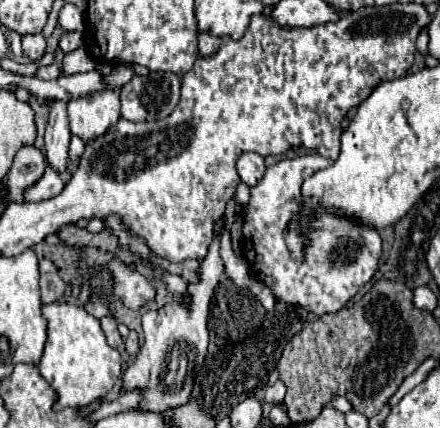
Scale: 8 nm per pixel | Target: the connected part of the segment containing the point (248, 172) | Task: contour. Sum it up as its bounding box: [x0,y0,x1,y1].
[236,153,264,187]

